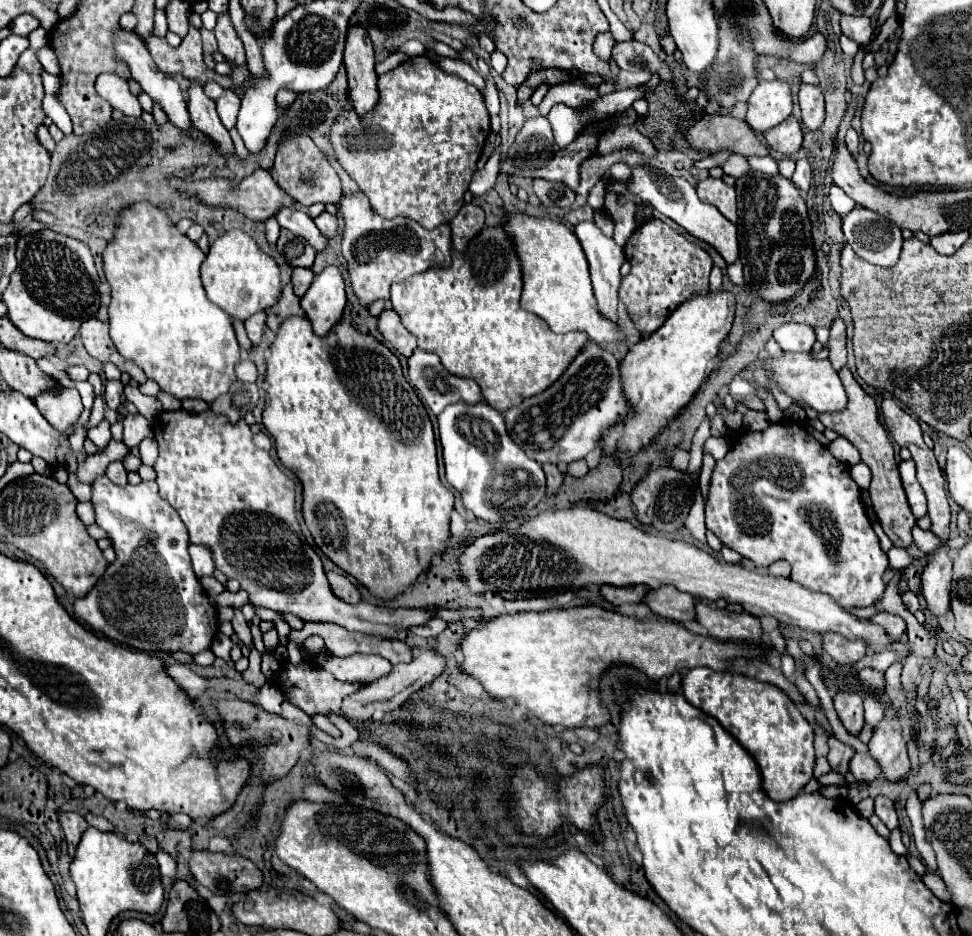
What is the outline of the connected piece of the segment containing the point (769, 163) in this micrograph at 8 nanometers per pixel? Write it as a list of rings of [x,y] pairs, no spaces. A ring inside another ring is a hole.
[[[750,156],[748,162],[750,162],[750,168],[756,172],[762,172],[768,176],[780,176],[778,162],[772,156]]]

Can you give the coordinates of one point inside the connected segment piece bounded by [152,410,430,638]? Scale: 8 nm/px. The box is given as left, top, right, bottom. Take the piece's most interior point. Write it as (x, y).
(231, 496)

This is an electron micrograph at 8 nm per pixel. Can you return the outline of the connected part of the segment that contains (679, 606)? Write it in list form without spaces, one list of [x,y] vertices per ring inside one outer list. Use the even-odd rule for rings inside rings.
[[[664,586],[650,590],[644,604],[652,608],[654,614],[674,620],[674,622],[692,622],[696,620],[696,598],[676,590],[674,586]]]

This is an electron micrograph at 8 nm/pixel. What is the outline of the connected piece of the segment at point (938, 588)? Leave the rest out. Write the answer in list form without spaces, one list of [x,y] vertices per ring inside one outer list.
[[[940,548],[928,556],[928,566],[922,574],[922,596],[928,610],[942,618],[950,612],[950,582],[952,582],[952,560],[950,548]]]

